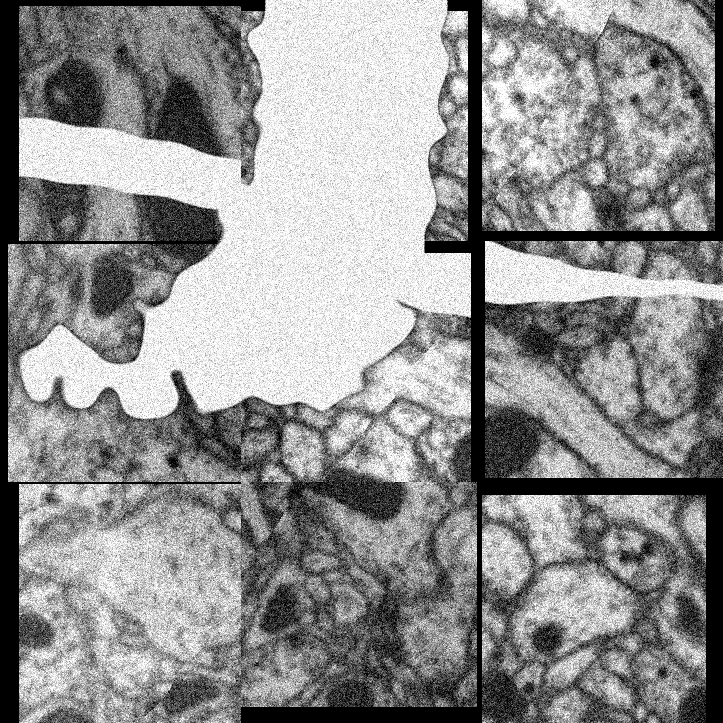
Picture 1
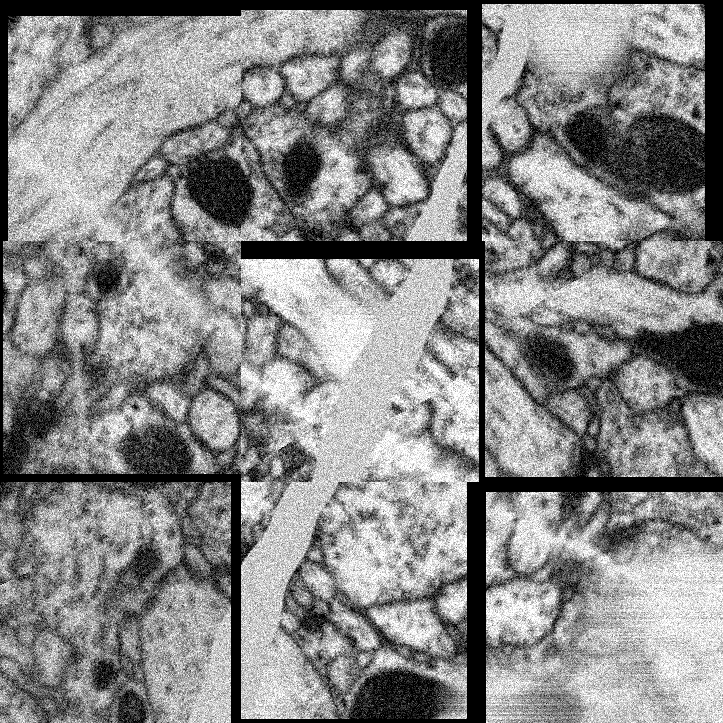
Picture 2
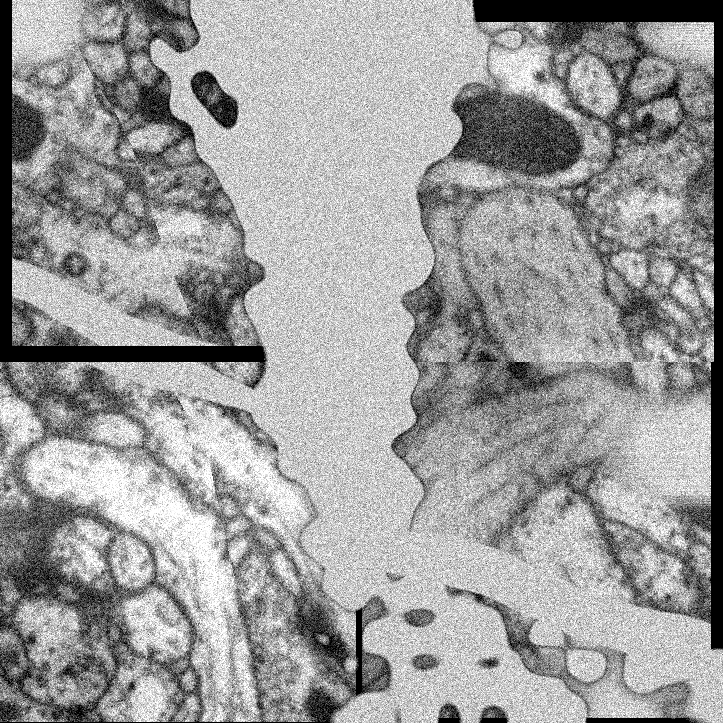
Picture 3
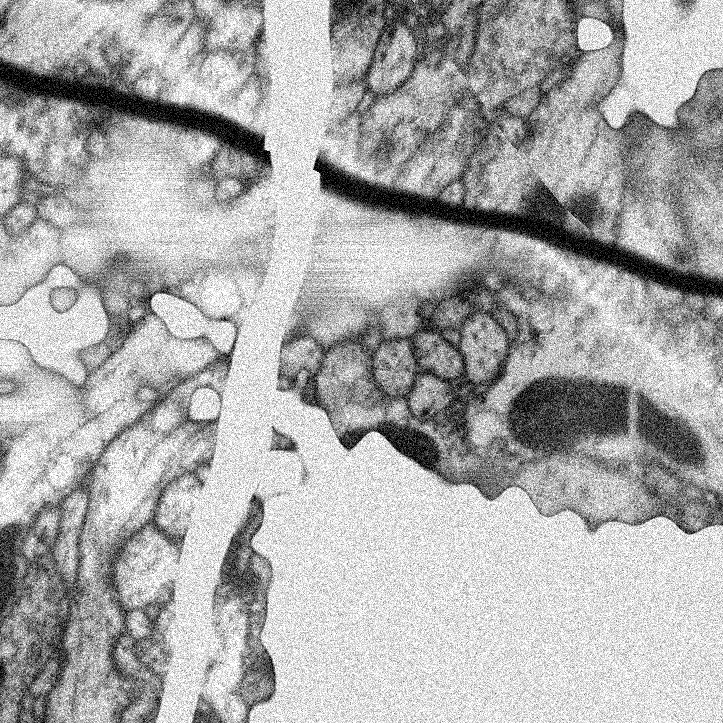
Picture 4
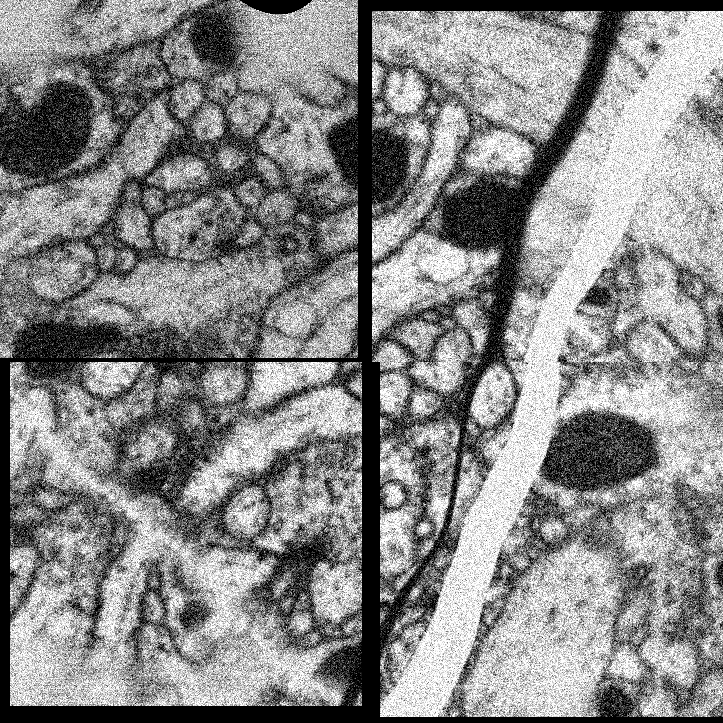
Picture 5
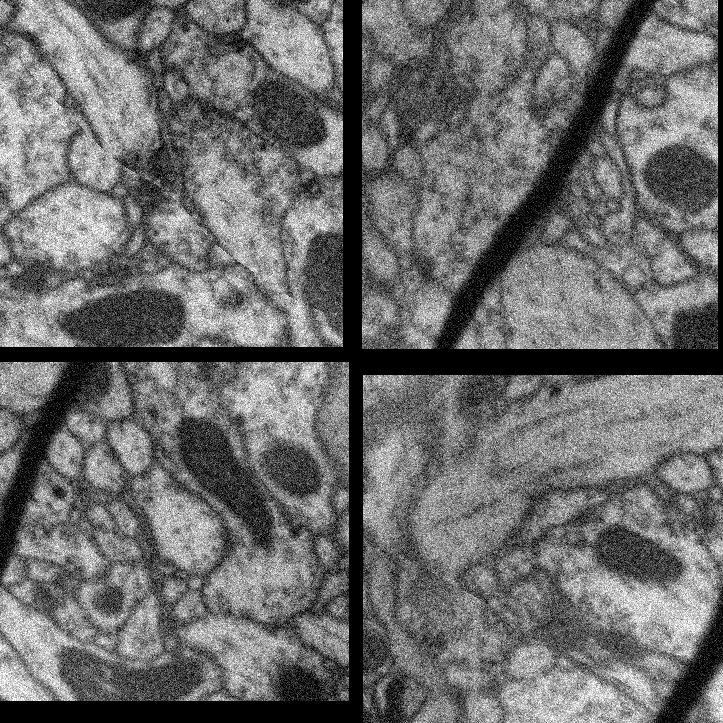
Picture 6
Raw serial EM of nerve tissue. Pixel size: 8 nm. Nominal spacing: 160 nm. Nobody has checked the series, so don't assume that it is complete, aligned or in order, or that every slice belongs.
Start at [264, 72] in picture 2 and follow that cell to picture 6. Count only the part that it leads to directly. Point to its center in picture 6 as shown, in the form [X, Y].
[687, 474]

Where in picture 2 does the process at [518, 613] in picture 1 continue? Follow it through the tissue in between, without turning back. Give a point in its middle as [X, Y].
[527, 612]

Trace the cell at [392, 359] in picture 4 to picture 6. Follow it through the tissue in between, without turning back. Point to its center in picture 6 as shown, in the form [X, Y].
[710, 1]

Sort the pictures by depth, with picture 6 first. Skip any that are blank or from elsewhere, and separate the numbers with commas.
6, 2, 5, 3, 4, 1

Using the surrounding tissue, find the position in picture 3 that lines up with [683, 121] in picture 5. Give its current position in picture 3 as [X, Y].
[417, 459]

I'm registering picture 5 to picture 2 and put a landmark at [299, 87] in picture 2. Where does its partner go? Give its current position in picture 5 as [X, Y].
[377, 98]

